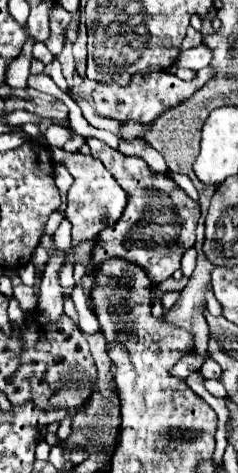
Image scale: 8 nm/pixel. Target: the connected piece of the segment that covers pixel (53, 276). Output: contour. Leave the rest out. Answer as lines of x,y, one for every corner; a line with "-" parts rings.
46,231
42,233
40,239
40,247
44,247
50,255
44,275
42,275
42,283
40,283
40,307
46,307
46,315
50,315
50,321
56,321
58,315
62,315
62,295
64,289
60,285
60,269
64,265
64,251
58,251
54,245
54,237
48,235

